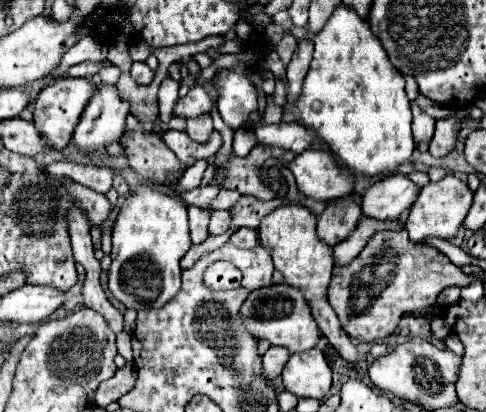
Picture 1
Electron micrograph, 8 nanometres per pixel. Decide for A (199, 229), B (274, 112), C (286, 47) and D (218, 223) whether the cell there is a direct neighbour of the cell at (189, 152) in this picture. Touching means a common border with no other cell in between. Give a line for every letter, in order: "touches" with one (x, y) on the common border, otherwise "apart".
A: apart
B: apart
C: apart
D: apart

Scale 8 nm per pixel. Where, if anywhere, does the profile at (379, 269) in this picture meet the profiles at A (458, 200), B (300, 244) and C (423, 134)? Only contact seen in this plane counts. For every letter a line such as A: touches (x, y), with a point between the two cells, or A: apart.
A: touches (409, 237)
B: touches (329, 284)
C: apart

